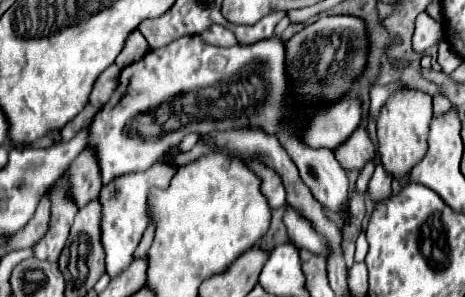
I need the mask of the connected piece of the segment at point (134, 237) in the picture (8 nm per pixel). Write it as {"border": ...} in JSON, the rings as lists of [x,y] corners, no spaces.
{"border":[[[162,160],[152,164],[152,168],[144,172],[132,172],[128,176],[120,176],[112,180],[112,184],[102,186],[100,190],[100,204],[102,204],[102,246],[106,252],[106,274],[110,278],[116,278],[118,272],[124,272],[128,264],[132,262],[134,248],[138,246],[142,232],[148,226],[148,194],[152,188],[166,188],[170,184],[170,178],[174,176],[174,168],[166,166]]]}

